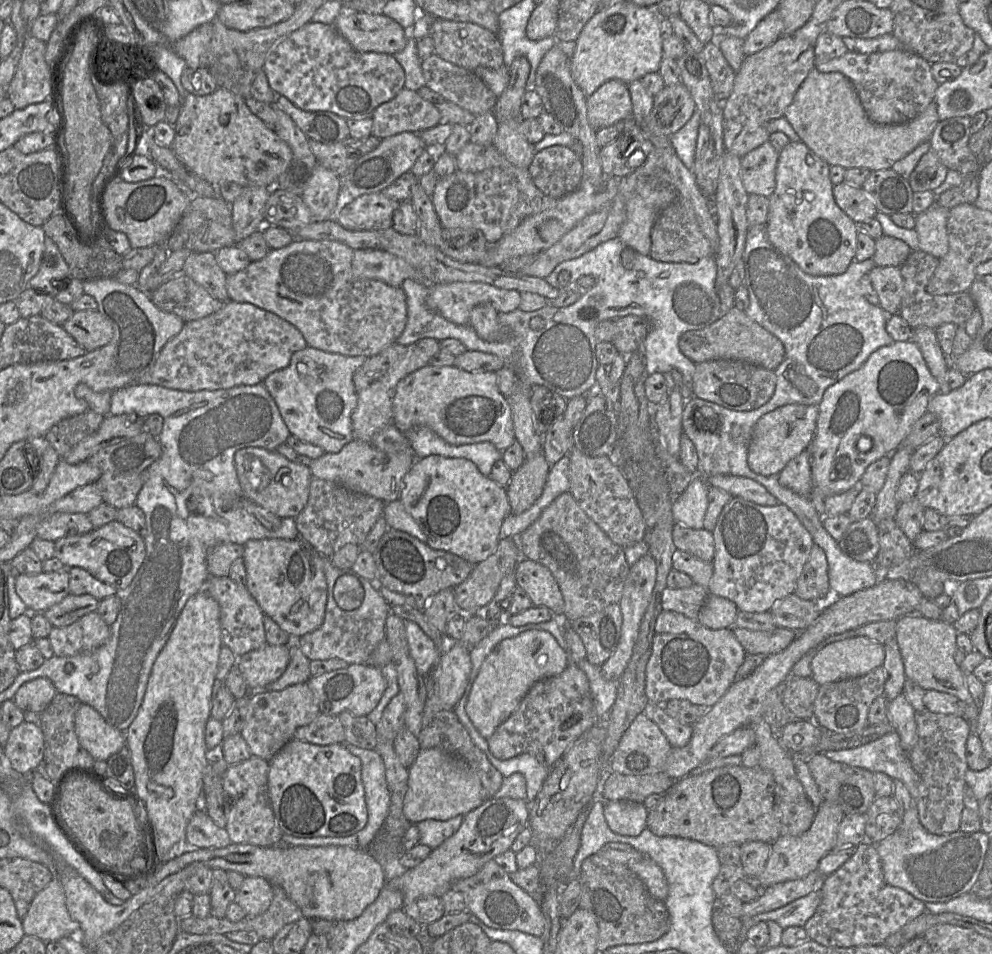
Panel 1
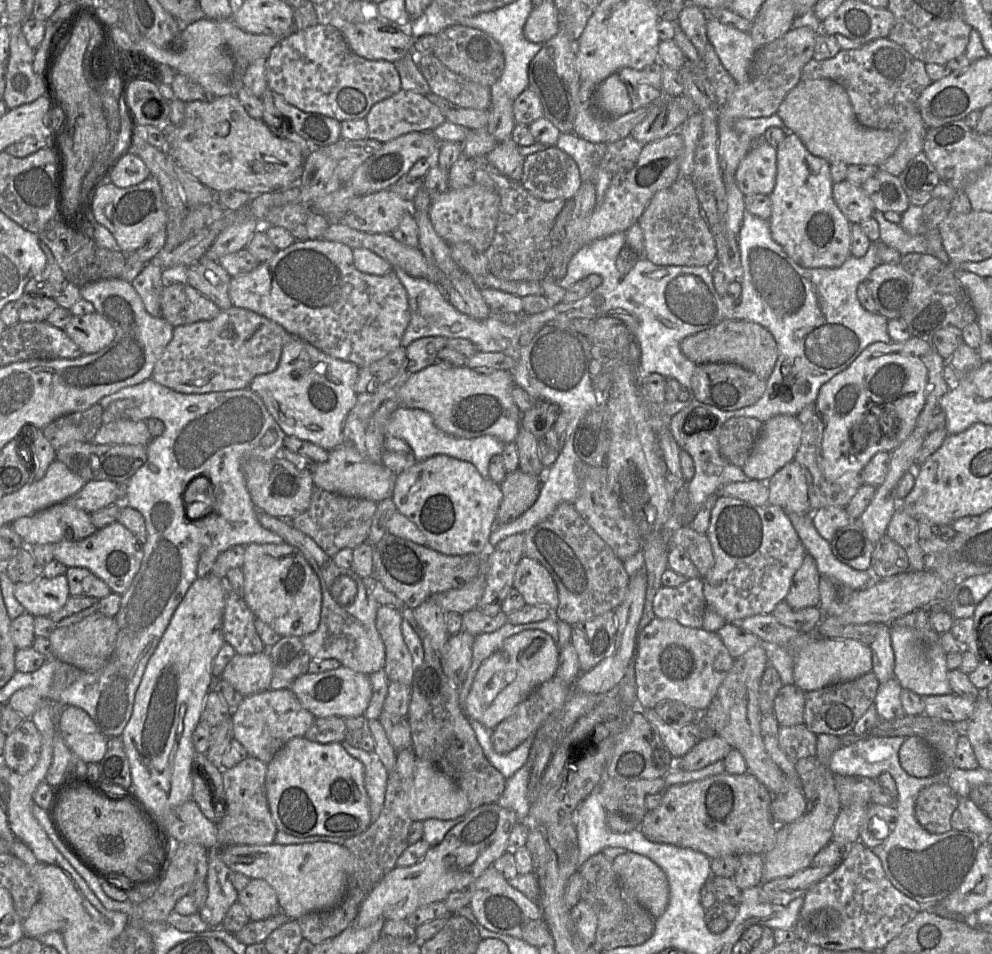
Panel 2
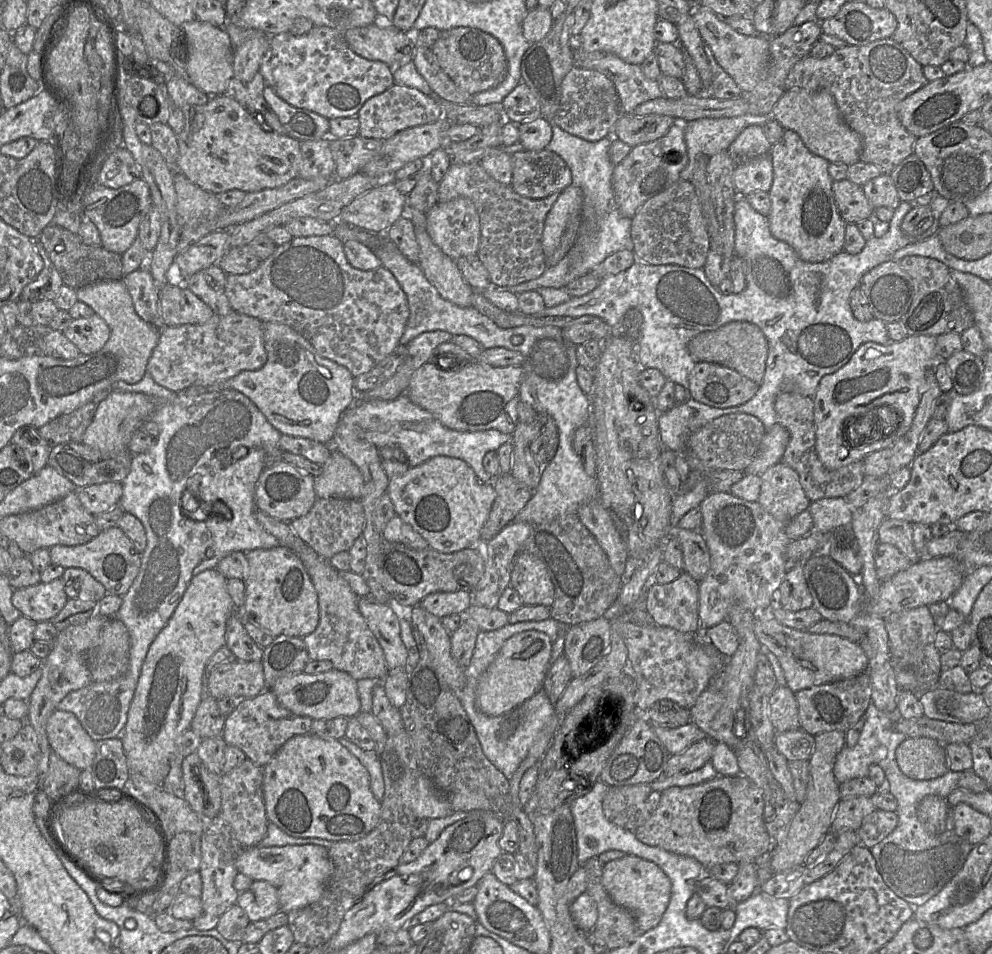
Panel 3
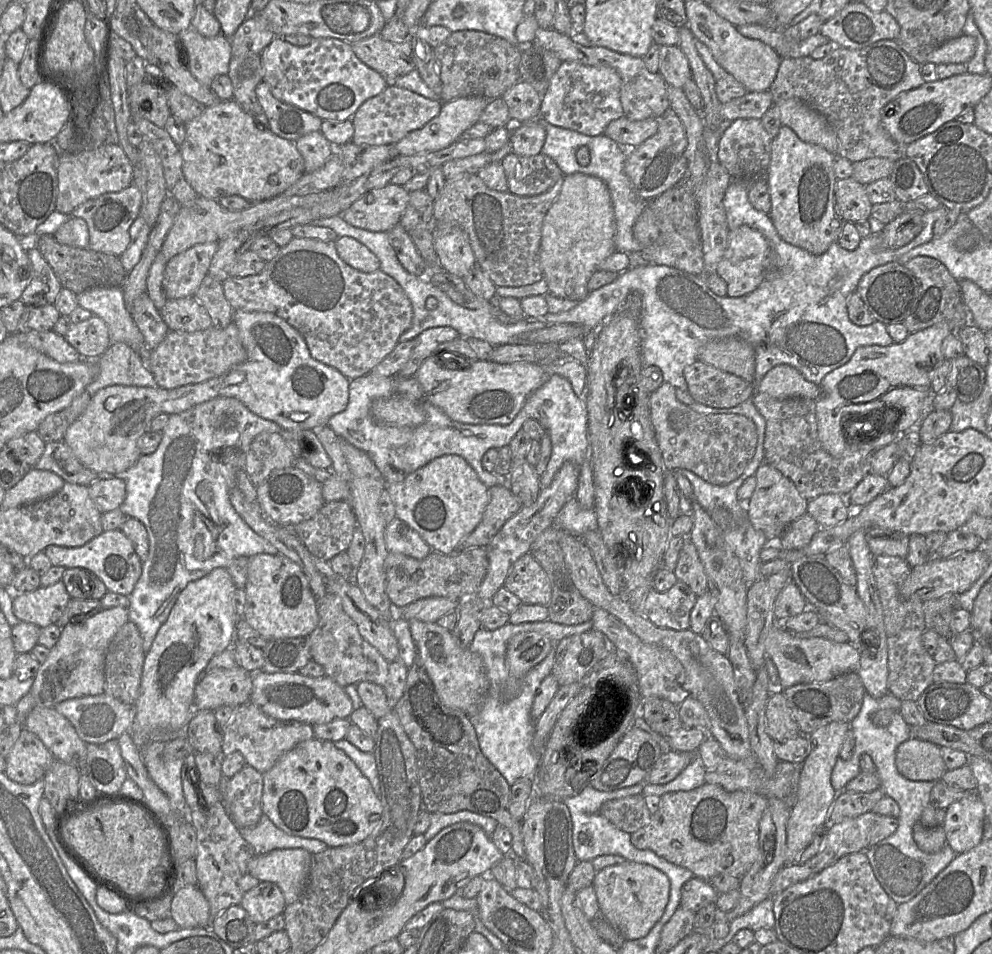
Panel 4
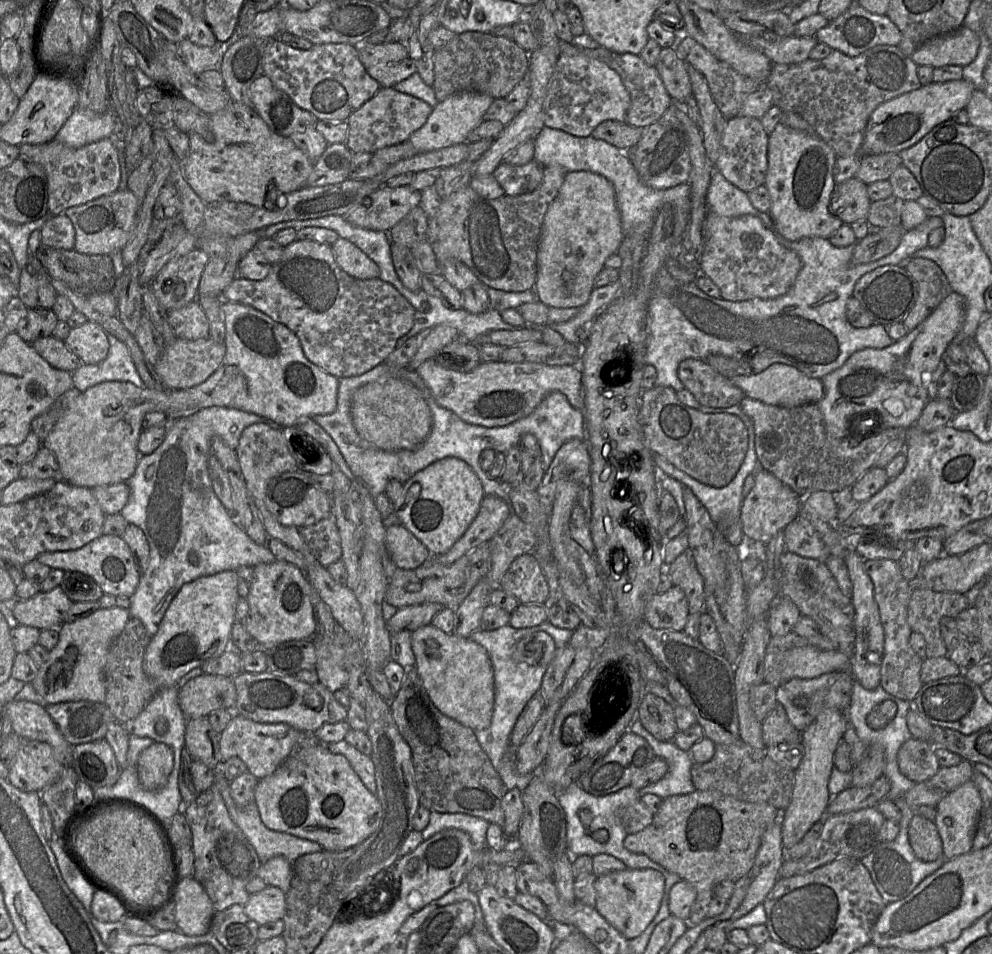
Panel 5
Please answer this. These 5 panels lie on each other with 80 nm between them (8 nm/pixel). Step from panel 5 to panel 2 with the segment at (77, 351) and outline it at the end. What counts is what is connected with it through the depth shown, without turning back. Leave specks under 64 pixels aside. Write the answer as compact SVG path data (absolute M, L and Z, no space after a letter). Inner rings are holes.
M96 311L73 316L63 330L85 355L94 354L108 346L116 334L115 328Z

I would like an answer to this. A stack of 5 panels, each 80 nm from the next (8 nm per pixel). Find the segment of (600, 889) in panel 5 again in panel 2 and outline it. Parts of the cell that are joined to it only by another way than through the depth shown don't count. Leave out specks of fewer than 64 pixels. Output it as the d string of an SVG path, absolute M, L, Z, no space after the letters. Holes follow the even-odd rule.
M629 852L612 860L623 890L654 918L659 918L669 901L669 882L664 871L646 856Z

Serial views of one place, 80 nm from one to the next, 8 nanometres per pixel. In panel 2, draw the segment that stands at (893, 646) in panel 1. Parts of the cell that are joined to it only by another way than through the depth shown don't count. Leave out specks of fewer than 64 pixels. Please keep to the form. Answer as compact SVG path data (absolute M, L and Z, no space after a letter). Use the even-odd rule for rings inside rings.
M879 624L874 640L869 644L872 651L872 671L880 683L894 678L894 652L889 625Z

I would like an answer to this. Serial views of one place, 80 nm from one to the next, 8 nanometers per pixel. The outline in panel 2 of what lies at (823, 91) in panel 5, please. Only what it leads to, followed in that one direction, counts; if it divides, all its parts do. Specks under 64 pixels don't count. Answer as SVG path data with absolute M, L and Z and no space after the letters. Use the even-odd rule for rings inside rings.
M881 38L858 49L840 50L836 56L825 60L812 58L802 70L802 79L829 79L840 84L847 92L856 120L871 129L890 130L900 138L896 151L880 169L899 176L907 164L923 152L929 129L919 112L917 101L932 83L926 64L914 58L901 45Z

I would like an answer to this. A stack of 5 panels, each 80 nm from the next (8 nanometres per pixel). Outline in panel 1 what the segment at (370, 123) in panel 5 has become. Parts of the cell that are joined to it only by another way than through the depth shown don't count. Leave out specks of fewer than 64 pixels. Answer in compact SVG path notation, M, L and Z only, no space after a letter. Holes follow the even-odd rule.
M403 88L394 98L382 103L373 111L372 136L388 138L402 132L420 133L442 122L437 108L423 99L416 91Z

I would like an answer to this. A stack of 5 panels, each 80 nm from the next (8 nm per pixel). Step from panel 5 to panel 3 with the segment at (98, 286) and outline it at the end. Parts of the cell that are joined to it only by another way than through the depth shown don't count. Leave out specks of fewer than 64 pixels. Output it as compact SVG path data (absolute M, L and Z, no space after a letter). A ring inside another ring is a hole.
M47 225L41 231L39 240L58 271L63 284L74 290L99 282L118 281L124 276L120 254L108 251L101 246L85 244L76 233L66 228Z

